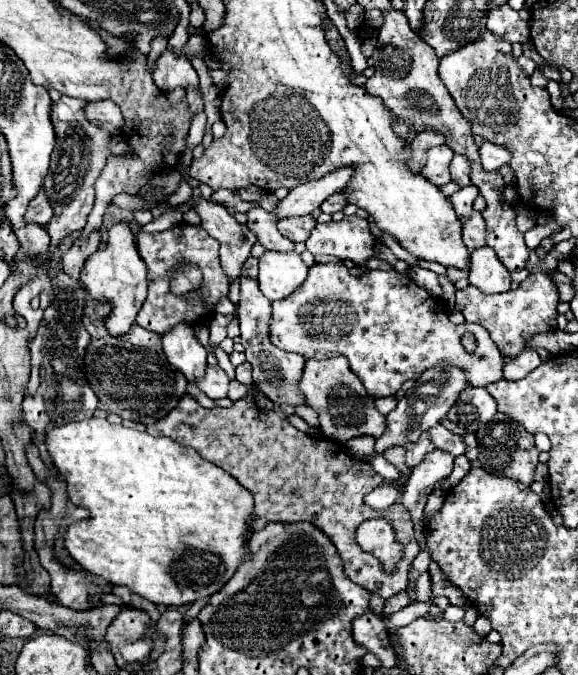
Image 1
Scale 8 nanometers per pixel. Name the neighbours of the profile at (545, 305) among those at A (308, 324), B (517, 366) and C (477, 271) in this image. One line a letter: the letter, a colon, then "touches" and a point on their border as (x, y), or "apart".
A: touches (489, 337)
B: touches (516, 355)
C: touches (486, 293)

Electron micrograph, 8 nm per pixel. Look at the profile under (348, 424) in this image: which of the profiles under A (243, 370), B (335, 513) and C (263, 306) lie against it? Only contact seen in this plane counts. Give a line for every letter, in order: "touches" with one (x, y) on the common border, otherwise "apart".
A: apart
B: touches (332, 440)
C: touches (299, 380)

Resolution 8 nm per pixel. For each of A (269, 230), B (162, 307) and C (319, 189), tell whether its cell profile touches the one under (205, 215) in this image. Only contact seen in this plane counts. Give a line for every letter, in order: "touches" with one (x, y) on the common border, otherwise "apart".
A: touches (250, 231)
B: touches (218, 251)
C: apart

